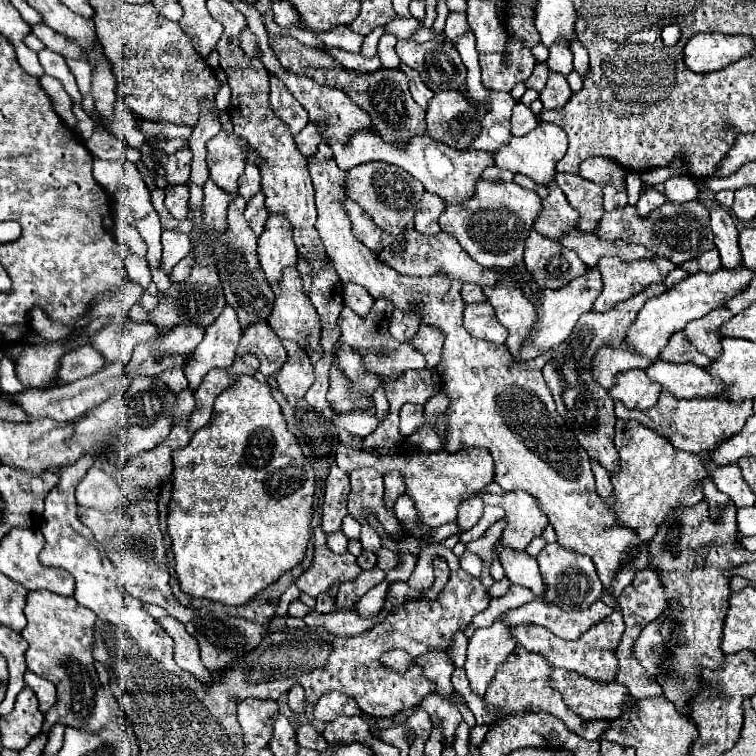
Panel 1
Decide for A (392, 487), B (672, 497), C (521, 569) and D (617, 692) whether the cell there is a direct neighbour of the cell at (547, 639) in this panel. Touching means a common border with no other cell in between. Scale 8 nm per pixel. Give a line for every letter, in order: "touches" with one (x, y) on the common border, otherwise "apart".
A: apart
B: apart
C: apart
D: touches (583, 675)

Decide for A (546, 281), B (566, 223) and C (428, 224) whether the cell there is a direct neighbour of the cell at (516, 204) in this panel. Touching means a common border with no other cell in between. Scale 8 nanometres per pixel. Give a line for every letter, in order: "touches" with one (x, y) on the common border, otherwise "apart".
A: touches (525, 244)
B: touches (539, 213)
C: touches (439, 217)

